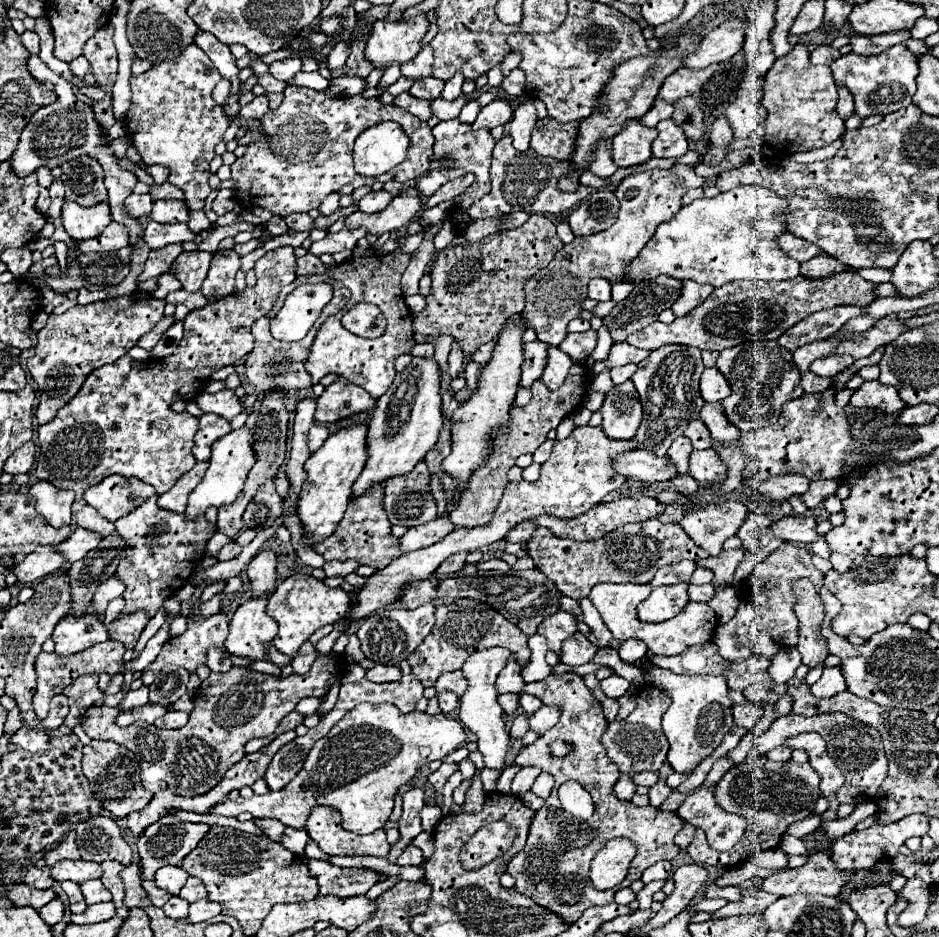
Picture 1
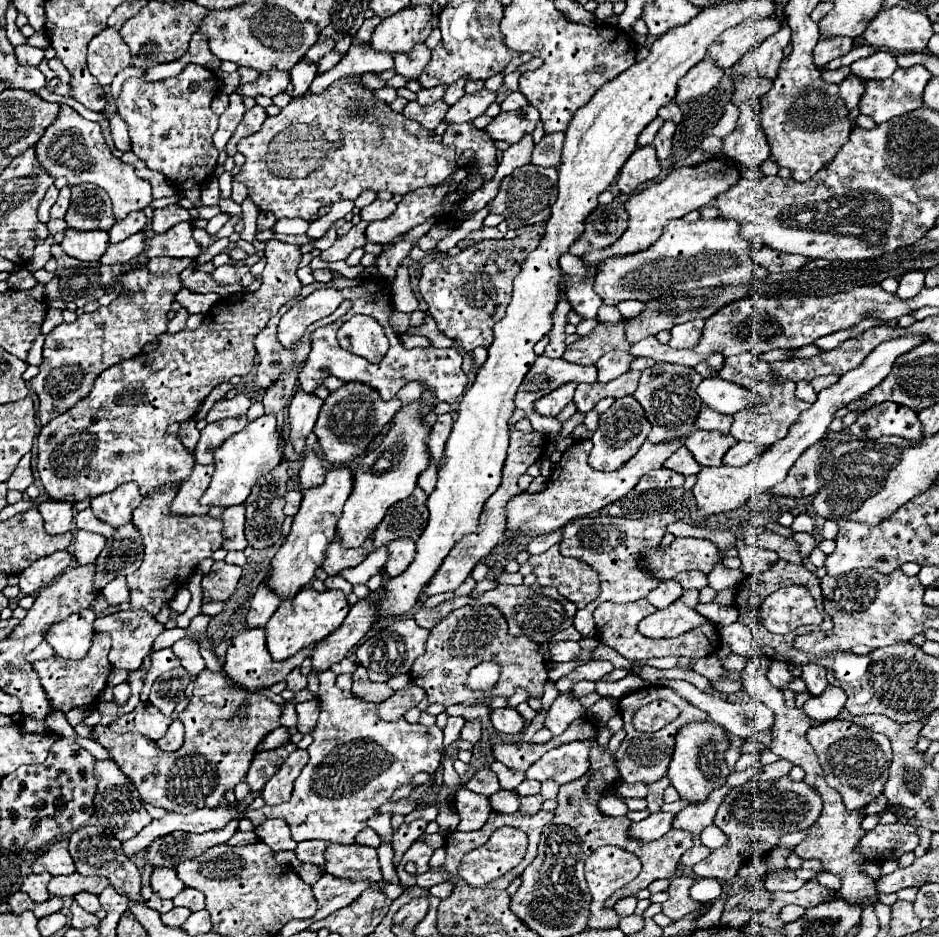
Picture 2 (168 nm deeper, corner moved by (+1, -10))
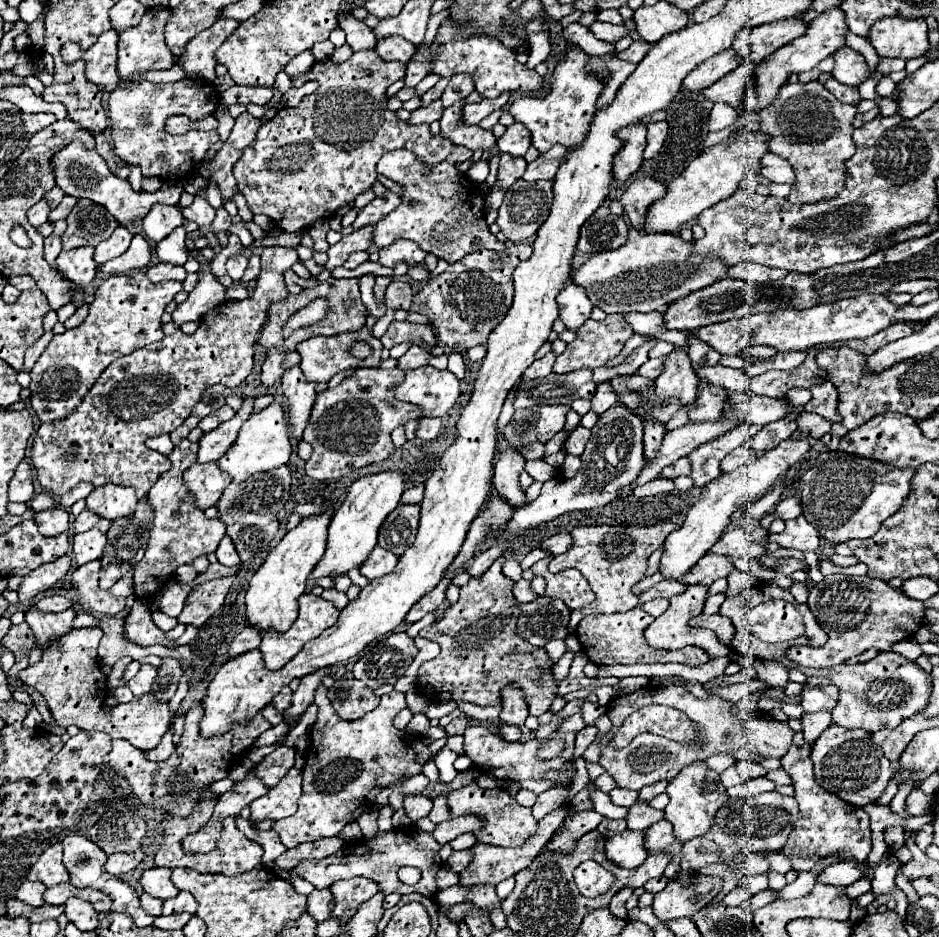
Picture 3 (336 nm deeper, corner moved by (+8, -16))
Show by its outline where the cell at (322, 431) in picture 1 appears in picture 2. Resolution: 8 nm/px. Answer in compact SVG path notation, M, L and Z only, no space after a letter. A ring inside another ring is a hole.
M310 434L308 440L306 440L306 446L308 446L308 456L304 458L304 466L302 466L302 472L300 472L300 482L302 482L302 490L310 490L312 486L320 486L324 482L324 476L326 476L326 468L324 468L324 462L312 452L312 446L316 444L316 434Z

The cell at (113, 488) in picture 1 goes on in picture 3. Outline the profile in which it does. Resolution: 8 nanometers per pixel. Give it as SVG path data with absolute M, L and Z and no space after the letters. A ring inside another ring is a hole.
M105 484L105 486L97 486L87 496L87 508L93 514L97 514L105 520L111 520L111 522L131 516L135 506L137 506L135 490L127 488L127 486Z

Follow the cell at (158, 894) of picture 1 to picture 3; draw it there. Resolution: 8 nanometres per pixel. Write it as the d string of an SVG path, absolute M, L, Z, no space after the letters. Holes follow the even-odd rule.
M141 894L139 896L139 900L141 900L141 908L147 912L147 914L151 914L151 916L161 916L161 908L163 908L163 902L159 900L159 898L153 898L153 896L149 896L149 894Z

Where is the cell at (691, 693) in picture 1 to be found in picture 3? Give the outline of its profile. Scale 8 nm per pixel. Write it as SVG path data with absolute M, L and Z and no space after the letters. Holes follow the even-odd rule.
M703 760L685 766L679 772L679 776L669 782L667 794L671 800L665 808L665 818L673 824L673 832L681 842L687 842L695 836L705 834L709 830L709 826L713 824L717 810L729 800L725 786L719 780L719 772L707 768L707 764Z

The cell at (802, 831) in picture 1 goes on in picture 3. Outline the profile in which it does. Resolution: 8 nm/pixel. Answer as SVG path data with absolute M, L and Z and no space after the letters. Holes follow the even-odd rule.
M757 874L757 876L751 876L751 878L747 878L745 882L747 882L749 890L751 890L753 894L757 894L757 892L761 892L761 890L767 890L769 876L767 876L767 874Z

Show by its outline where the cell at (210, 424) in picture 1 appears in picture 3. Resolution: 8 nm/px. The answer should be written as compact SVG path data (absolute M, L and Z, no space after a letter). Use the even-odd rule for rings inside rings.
M253 398L245 400L245 406L235 414L235 418L227 420L225 424L219 424L215 430L203 434L199 440L197 462L213 462L219 456L223 456L227 452L227 448L235 442L241 424L251 416L251 408L253 408Z

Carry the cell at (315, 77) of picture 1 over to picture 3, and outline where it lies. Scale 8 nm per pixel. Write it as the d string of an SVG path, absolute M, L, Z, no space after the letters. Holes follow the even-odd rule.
M341 16L339 26L345 30L347 44L353 48L353 52L357 52L357 50L373 50L375 48L377 38L363 22L355 20L353 16Z

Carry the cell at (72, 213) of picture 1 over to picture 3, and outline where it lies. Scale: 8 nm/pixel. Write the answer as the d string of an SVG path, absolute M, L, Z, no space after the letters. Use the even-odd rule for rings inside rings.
M75 248L75 250L61 250L55 264L57 270L71 280L77 288L85 288L93 282L97 274L97 264L93 260L95 248Z

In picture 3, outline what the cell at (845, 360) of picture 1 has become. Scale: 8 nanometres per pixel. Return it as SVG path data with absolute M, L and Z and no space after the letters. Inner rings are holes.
M829 380L811 386L811 394L813 394L813 398L805 404L807 412L815 412L815 414L819 414L831 422L841 420L841 416L837 414L839 394L837 394L837 388Z

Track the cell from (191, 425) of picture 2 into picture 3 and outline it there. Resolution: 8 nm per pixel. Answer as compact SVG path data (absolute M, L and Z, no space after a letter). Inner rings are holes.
M187 438L181 440L169 456L173 468L161 474L161 478L151 486L147 494L147 504L153 508L153 526L145 556L137 564L133 576L133 590L137 598L151 602L167 586L167 582L175 578L175 570L179 566L193 564L195 558L215 552L225 534L225 524L221 524L219 518L215 520L205 518L205 514L199 508L195 508L193 498L183 486L183 472L195 464L195 458L197 458L197 442L189 442Z

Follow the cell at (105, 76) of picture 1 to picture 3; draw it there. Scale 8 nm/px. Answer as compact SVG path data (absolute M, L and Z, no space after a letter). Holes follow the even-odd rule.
M107 30L99 36L99 40L83 52L85 60L85 78L97 84L101 90L113 90L119 84L117 74L117 30Z

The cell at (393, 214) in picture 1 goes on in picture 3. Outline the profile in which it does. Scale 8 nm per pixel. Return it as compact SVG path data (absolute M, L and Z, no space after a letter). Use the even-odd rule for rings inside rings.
M455 146L449 158L445 158L441 164L433 168L423 168L423 164L407 150L395 150L385 154L377 164L377 172L381 172L383 176L405 176L407 178L403 180L405 194L401 198L401 204L375 224L371 242L383 248L397 238L407 238L417 242L425 252L433 252L435 256L445 258L447 262L455 262L465 254L483 248L489 250L505 248L505 244L501 244L495 238L495 234L491 234L485 222L479 186L471 182L465 174L459 174L455 168L455 164L469 160L471 156L473 156L471 150Z

